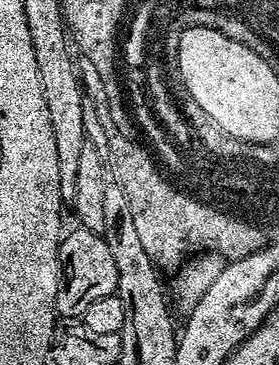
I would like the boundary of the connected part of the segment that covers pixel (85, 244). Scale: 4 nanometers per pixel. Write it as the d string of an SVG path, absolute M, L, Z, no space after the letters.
M74 226L74 231L64 236L57 249L57 259L61 262L61 284L55 297L57 314L62 320L77 321L94 301L114 294L117 289L115 257L107 245L104 234L89 231L86 227Z

